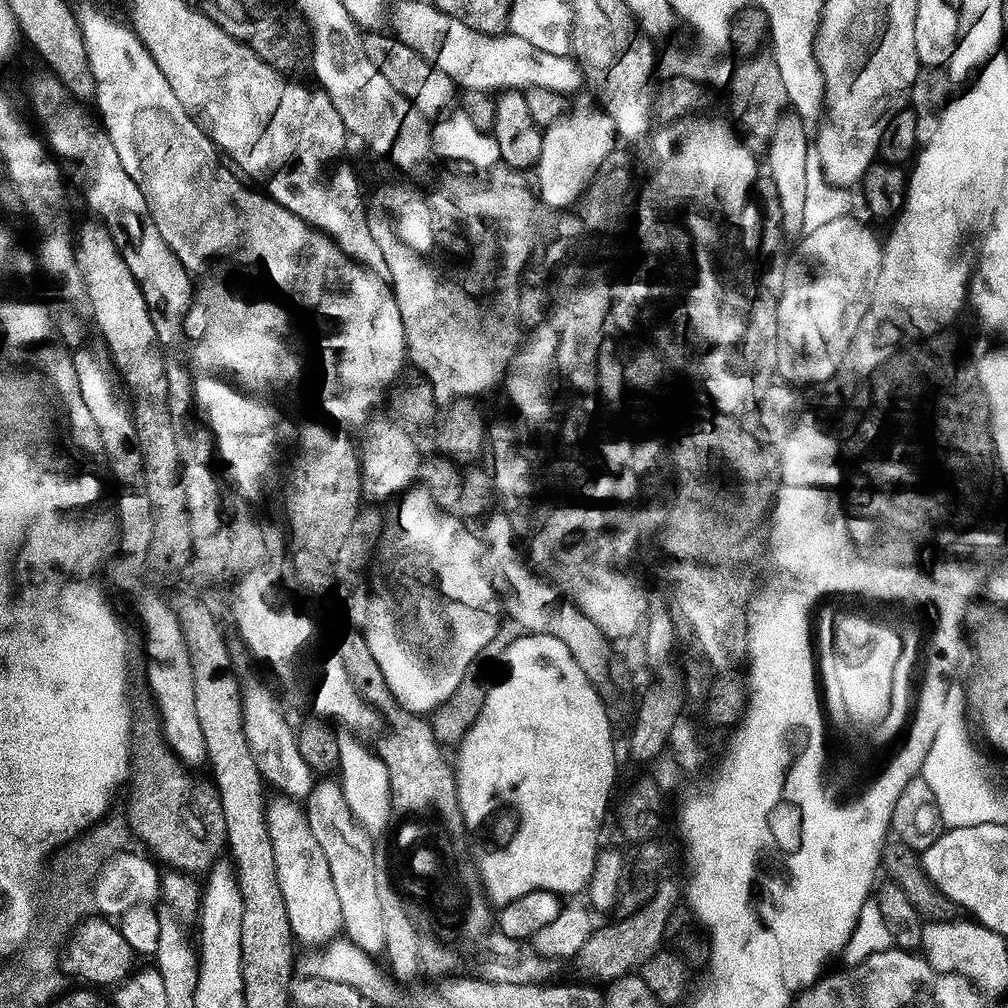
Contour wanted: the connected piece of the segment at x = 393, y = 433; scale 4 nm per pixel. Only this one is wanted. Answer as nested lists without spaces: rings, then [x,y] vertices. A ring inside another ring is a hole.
[[[373,413],[365,421],[364,445],[359,445],[361,495],[369,501],[380,502],[407,491],[421,475],[423,457],[417,449],[414,435],[393,413]],[[416,479],[416,480],[415,480]]]

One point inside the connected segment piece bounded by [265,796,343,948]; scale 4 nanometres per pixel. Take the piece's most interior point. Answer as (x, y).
(313, 910)

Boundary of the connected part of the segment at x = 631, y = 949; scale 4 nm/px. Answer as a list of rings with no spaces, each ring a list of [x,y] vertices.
[[[667,878],[661,879],[651,899],[628,916],[619,917],[614,924],[595,927],[576,955],[581,970],[589,981],[609,984],[630,971],[639,969],[663,945],[666,922],[675,913],[677,886]]]

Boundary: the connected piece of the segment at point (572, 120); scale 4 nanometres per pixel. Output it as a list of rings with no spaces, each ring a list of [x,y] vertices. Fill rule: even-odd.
[[[579,93],[572,107],[561,118],[553,120],[542,132],[541,150],[534,165],[536,171],[536,192],[550,208],[564,208],[575,205],[587,187],[599,163],[607,154],[615,151],[616,131],[610,117],[594,106],[593,97]]]

